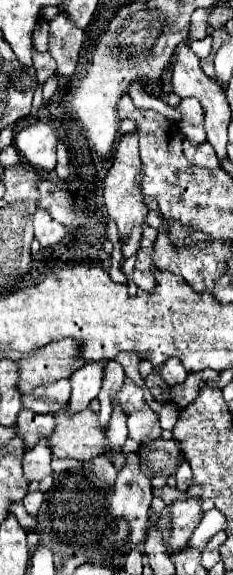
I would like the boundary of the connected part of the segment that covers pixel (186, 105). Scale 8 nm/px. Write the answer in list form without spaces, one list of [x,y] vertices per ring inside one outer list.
[[[186,98],[180,102],[182,110],[182,120],[180,120],[180,130],[182,134],[190,140],[192,146],[200,146],[206,142],[206,132],[204,132],[204,110],[196,98]]]

